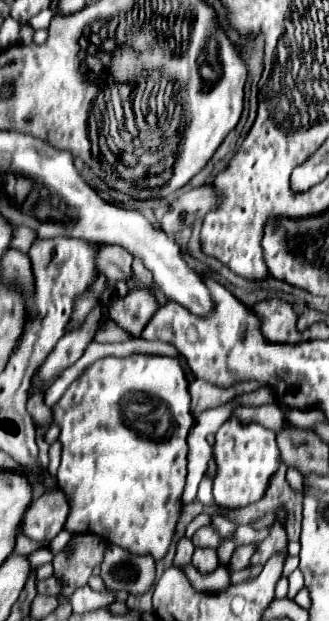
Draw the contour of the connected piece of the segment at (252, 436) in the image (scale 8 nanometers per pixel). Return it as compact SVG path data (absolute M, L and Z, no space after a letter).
M227 420L216 432L214 442L214 460L216 460L216 476L214 476L214 502L224 508L242 508L254 504L264 498L270 478L276 474L280 466L280 452L276 448L274 432L266 430L256 421L246 425Z

